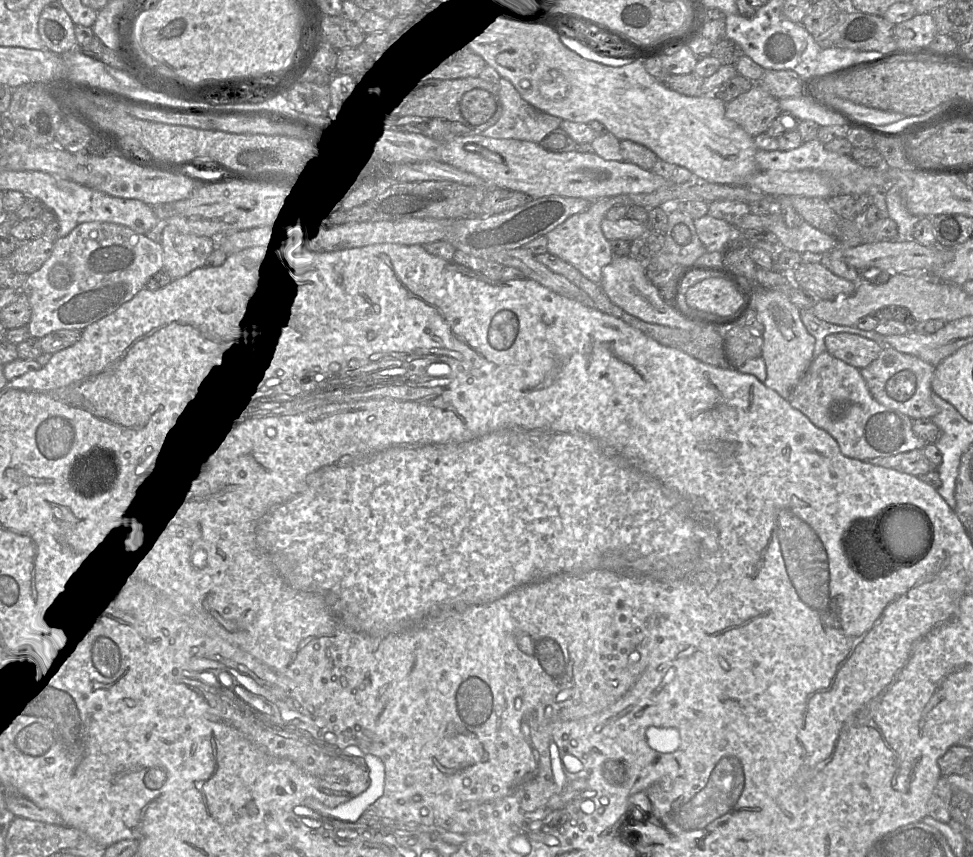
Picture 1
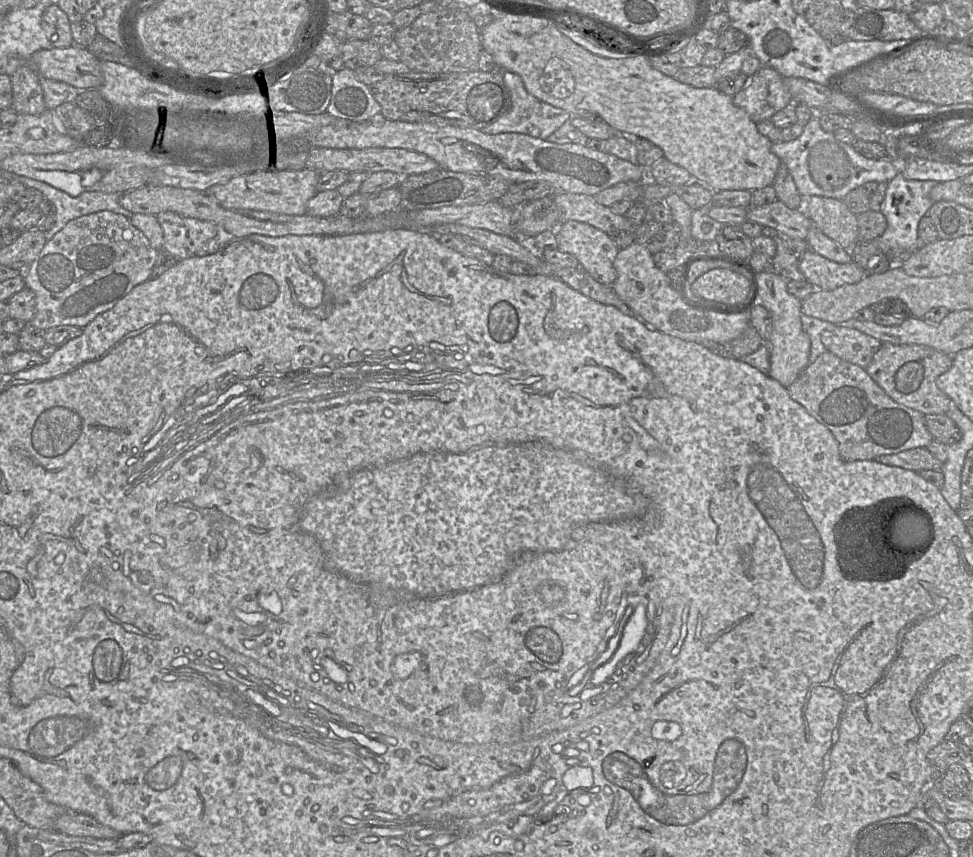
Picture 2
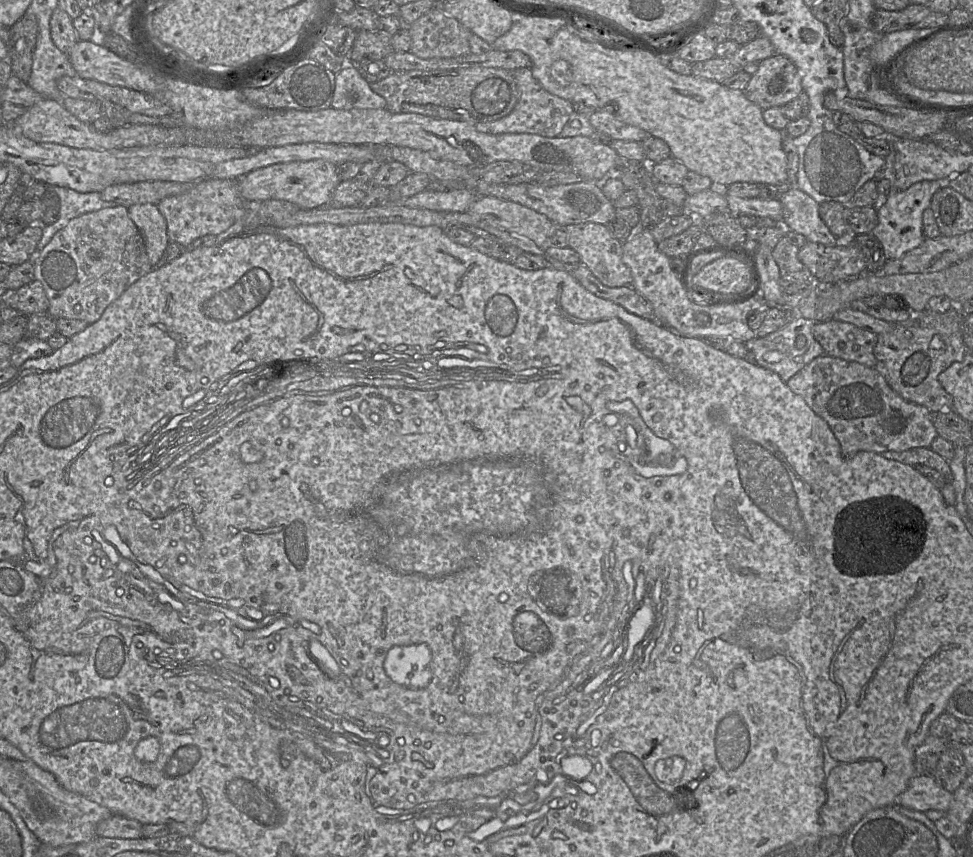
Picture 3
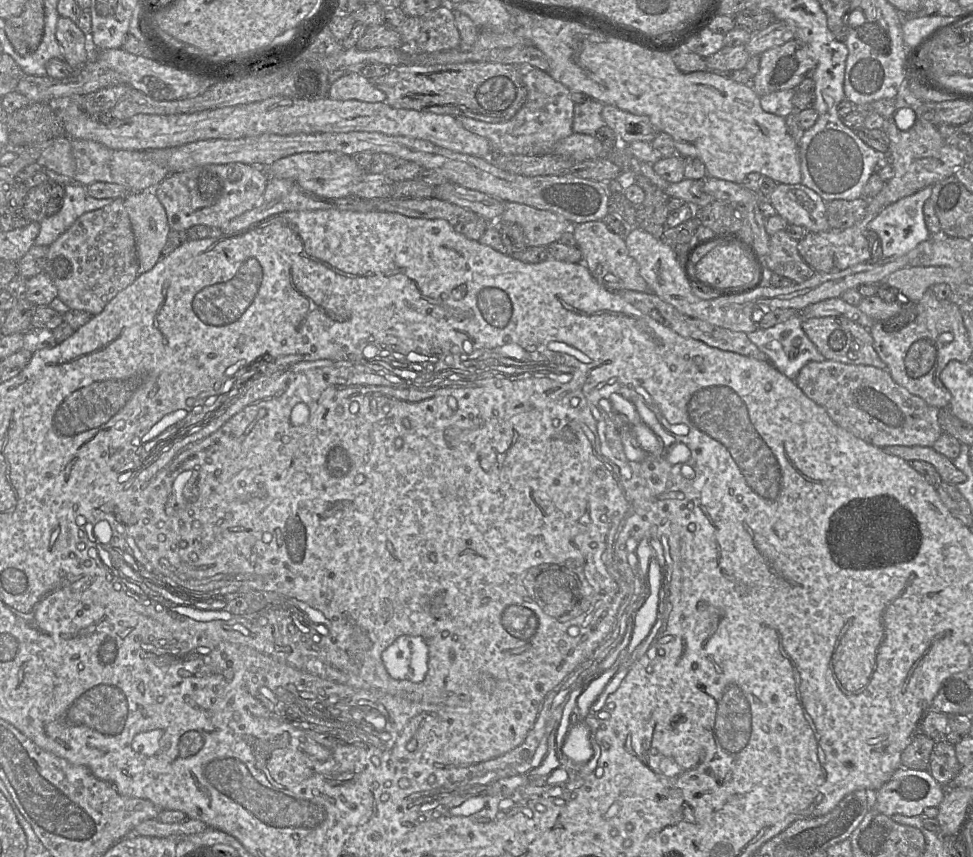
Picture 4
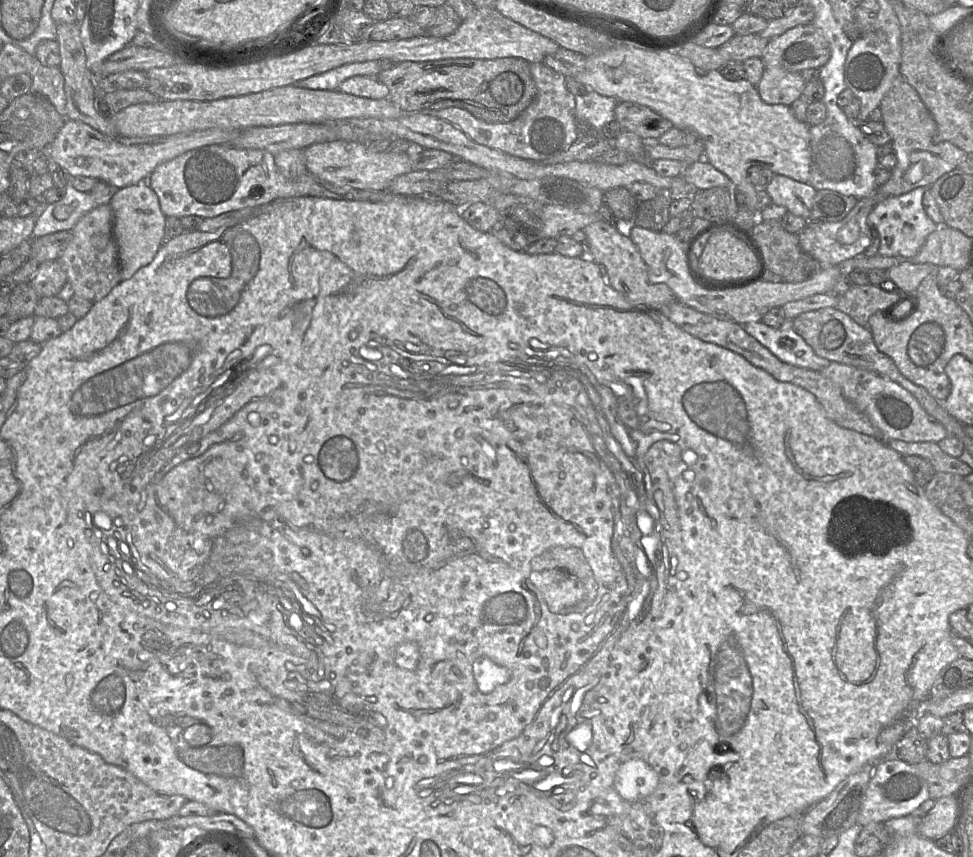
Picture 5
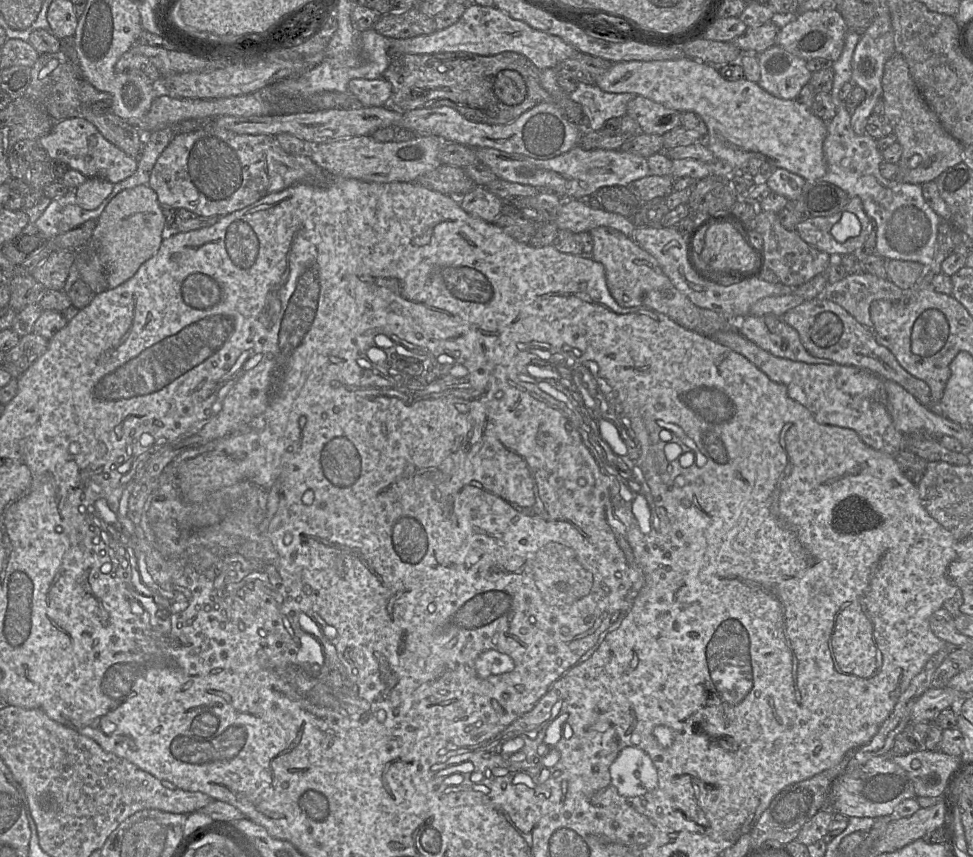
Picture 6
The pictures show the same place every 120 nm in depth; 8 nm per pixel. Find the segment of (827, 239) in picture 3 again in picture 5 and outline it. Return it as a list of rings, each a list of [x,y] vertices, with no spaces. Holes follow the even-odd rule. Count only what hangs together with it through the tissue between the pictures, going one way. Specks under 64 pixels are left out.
[[[774,175],[766,188],[774,204],[785,207],[796,216],[809,220],[817,190],[810,183],[802,183],[784,175]]]

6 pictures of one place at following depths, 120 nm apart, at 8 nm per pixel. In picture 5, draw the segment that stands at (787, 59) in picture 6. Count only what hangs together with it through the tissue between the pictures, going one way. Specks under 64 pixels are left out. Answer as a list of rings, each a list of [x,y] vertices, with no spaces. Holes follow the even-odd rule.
[[[765,67],[756,88],[765,103],[791,106],[802,95],[805,83],[800,72]]]

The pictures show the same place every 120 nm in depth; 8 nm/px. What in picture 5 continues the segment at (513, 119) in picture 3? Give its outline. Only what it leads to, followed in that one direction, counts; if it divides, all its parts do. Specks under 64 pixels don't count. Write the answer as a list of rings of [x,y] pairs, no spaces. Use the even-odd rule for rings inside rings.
[[[543,62],[531,63],[530,70],[537,87],[537,95],[533,102],[510,122],[486,123],[458,107],[428,112],[452,124],[480,145],[522,159],[545,162],[552,155],[566,150],[579,136],[579,123],[575,117],[575,96],[565,86],[566,77]]]

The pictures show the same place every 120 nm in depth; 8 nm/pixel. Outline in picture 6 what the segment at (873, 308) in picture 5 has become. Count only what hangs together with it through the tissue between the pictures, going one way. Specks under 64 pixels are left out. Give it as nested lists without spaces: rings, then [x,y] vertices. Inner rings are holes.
[[[867,272],[846,275],[836,283],[828,283],[822,294],[871,330],[870,304],[880,299],[900,300],[903,295],[904,291],[888,278],[882,279]]]

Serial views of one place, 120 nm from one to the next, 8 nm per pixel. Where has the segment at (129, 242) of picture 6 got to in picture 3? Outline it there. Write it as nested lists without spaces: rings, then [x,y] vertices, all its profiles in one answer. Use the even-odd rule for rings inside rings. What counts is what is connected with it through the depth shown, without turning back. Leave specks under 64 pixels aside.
[[[135,204],[127,209],[130,219],[143,236],[148,259],[153,269],[169,243],[166,220],[157,204]]]

